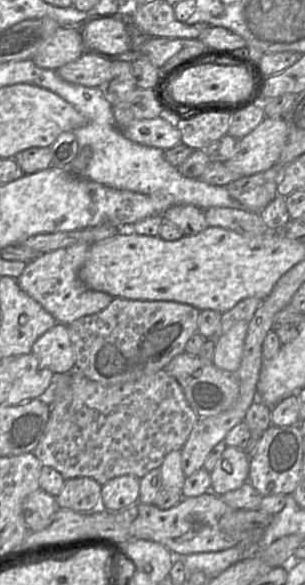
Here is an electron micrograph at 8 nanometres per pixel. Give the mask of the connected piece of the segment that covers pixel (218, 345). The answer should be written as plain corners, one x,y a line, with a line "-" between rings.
238,322
236,325
215,339
213,364
218,368
236,373
240,367
248,322

